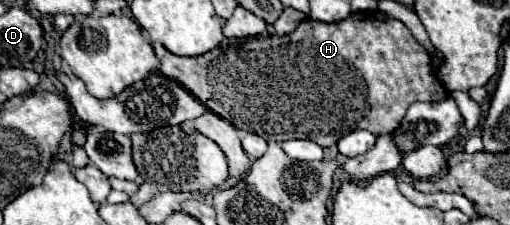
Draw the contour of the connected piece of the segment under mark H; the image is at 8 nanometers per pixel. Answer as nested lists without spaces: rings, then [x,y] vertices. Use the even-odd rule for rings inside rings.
[[[350,16],[332,24],[306,18],[286,38],[276,34],[240,38],[238,42],[218,46],[212,52],[192,58],[176,56],[158,42],[154,42],[154,50],[160,60],[160,72],[164,66],[164,76],[180,82],[208,110],[222,116],[236,128],[246,132],[254,130],[268,142],[306,138],[328,148],[356,128],[368,130],[376,136],[390,134],[400,126],[400,120],[412,102],[446,98],[446,88],[438,82],[424,46],[416,42],[412,32],[400,20],[390,16]]]

